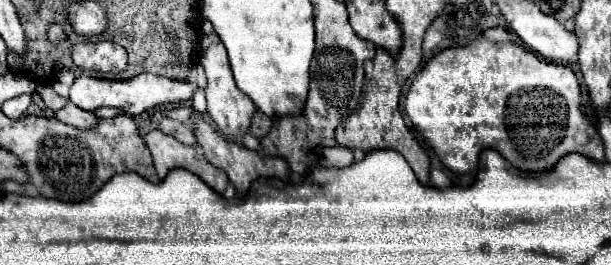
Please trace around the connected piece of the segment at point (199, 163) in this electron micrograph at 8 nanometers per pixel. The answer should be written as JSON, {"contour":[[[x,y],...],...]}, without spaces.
{"contour":[[[150,130],[144,142],[154,158],[154,168],[160,178],[164,178],[172,168],[186,168],[200,176],[216,192],[222,194],[226,190],[228,176],[224,174],[224,170],[212,166],[198,146],[184,146],[182,142],[176,142],[176,138],[166,136],[160,130]]]}

